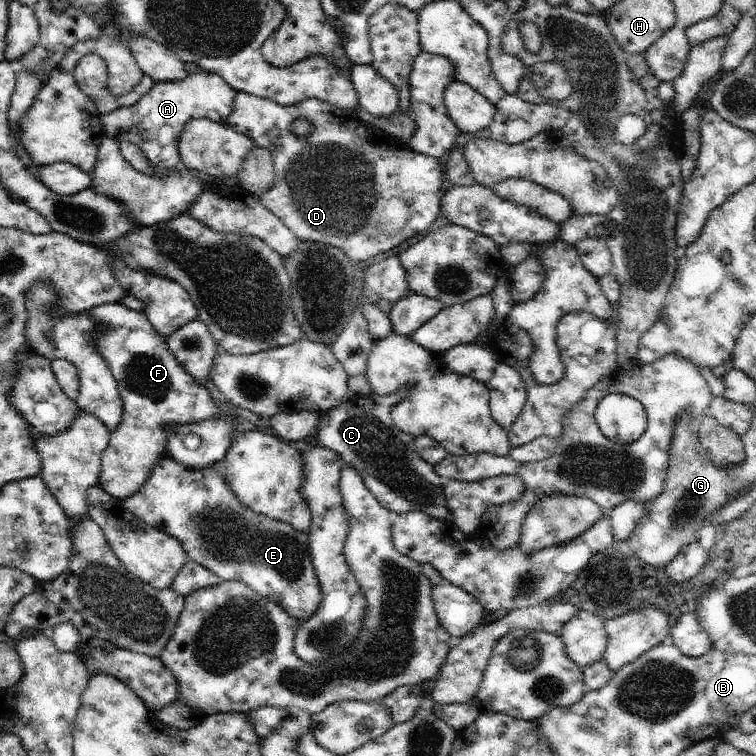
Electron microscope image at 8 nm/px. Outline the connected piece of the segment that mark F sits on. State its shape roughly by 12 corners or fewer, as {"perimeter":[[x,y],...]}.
{"perimeter":[[93,307],[123,399],[100,487],[130,499],[167,427],[219,420],[144,311]]}

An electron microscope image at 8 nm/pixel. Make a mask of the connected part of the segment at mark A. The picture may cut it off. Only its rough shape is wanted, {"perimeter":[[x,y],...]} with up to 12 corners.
{"perimeter":[[213,73],[156,81],[102,118],[105,137],[145,149],[154,173],[181,166],[193,119],[227,123],[236,92]]}

